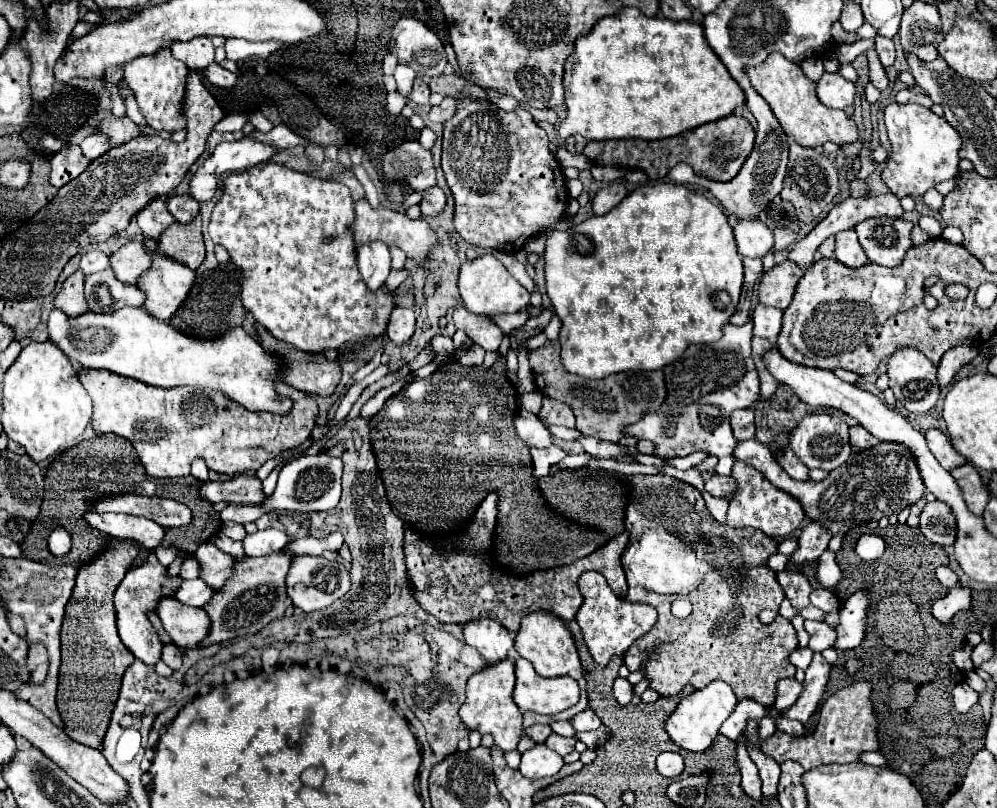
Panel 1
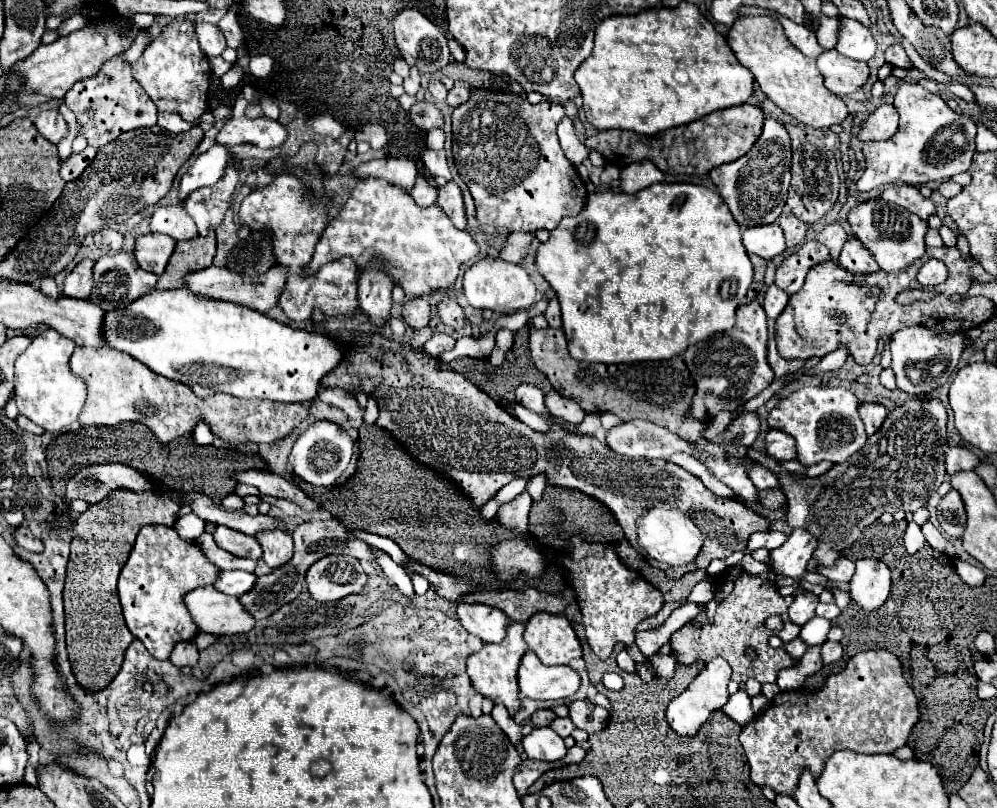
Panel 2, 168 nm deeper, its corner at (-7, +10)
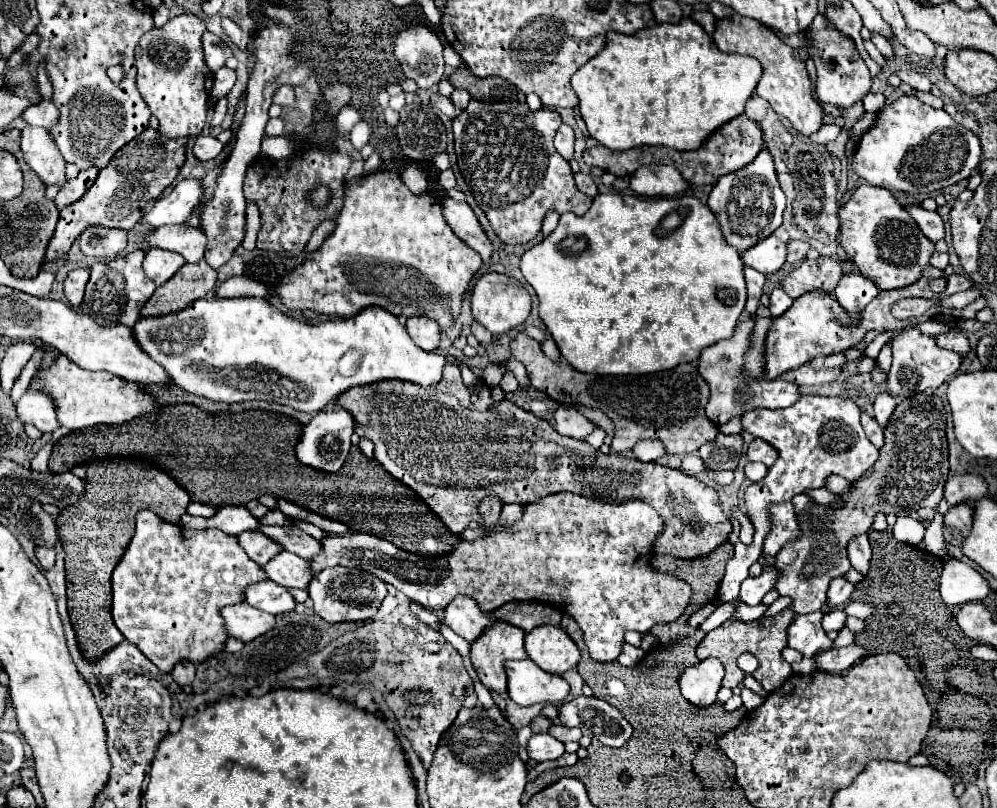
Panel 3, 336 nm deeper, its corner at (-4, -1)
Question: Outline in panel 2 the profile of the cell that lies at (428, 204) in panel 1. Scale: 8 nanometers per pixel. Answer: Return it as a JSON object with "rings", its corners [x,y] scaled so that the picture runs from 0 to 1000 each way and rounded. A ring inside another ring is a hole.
{"rings":[[[448,225],[446,230],[440,233],[438,255],[452,270],[452,275],[454,275],[458,282],[462,282],[462,285],[468,282],[464,240],[462,240],[462,233],[460,233],[456,225]]]}

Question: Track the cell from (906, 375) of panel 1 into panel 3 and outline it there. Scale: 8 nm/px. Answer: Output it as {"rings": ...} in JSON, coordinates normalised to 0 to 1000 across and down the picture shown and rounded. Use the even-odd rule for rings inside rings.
{"rings":[[[919,405],[903,410],[895,422],[895,457],[891,462],[891,481],[901,494],[913,494],[927,484],[941,481],[951,467],[955,467],[965,449],[965,442],[957,434],[941,429],[937,417],[925,415]]]}

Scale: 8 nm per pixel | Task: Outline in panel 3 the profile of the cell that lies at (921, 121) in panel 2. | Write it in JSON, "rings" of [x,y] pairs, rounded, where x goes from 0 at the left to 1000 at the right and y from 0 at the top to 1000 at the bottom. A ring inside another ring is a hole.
{"rings":[[[905,118],[881,140],[879,155],[863,172],[855,209],[869,226],[907,239],[935,239],[971,222],[983,202],[983,172],[959,152],[949,137],[925,127],[919,118]]]}

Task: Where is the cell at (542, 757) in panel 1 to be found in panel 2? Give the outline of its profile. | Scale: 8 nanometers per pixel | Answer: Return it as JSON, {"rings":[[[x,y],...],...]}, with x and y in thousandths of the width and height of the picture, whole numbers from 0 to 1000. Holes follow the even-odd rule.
{"rings":[[[535,901],[535,906],[525,913],[525,928],[531,938],[549,943],[561,941],[569,931],[565,913],[553,901]]]}

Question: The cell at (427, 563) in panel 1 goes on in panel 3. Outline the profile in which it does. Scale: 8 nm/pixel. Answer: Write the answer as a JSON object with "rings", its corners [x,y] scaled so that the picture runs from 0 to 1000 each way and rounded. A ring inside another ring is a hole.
{"rings":[[[508,746],[499,751],[499,756],[491,759],[493,766],[508,769],[516,776],[522,776],[526,781],[534,781],[540,774],[562,774],[562,756],[550,751],[550,749],[538,749],[538,746]]]}

